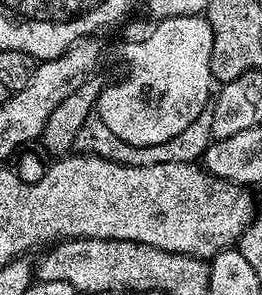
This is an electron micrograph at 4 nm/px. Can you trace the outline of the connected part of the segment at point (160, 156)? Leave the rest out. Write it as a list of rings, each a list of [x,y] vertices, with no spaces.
[[[205,107],[201,111],[201,115],[197,115],[193,119],[193,123],[189,123],[189,127],[185,127],[185,131],[181,131],[181,135],[173,135],[173,139],[165,139],[165,143],[153,143],[149,147],[141,147],[133,143],[125,143],[125,139],[113,135],[113,131],[109,131],[109,127],[105,127],[105,123],[98,115],[92,115],[81,124],[74,148],[83,155],[100,157],[113,163],[132,165],[133,167],[153,167],[153,163],[195,163],[202,158],[208,145],[211,144],[212,131],[213,108]]]

